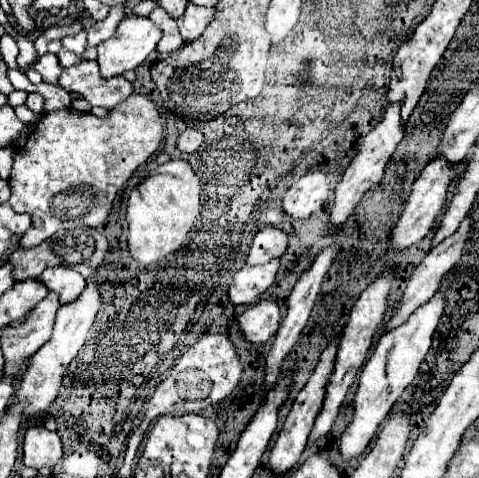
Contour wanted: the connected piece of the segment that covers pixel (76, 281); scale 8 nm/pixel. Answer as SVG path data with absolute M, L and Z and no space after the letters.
M48 268L42 276L48 290L54 290L60 296L60 304L68 304L80 296L84 290L84 276L74 268Z

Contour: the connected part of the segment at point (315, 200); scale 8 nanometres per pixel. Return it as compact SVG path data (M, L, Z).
M308 172L288 188L282 200L282 210L292 220L304 220L328 202L330 192L332 182L326 172Z

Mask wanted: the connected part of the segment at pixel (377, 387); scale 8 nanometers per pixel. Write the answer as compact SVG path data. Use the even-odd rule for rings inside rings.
M438 292L428 304L420 306L406 324L402 324L400 328L386 332L380 336L380 342L376 346L376 350L370 354L370 358L366 360L362 372L360 372L360 380L358 380L358 390L354 396L354 414L350 424L344 428L342 436L340 436L340 444L338 444L338 452L342 456L348 458L356 458L360 456L366 446L370 444L372 436L376 434L378 426L384 422L384 418L388 416L392 404L398 400L398 396L404 392L404 388L408 384L412 384L414 376L418 374L418 366L424 360L424 356L430 350L432 344L432 334L438 326L438 320L444 312L444 298Z

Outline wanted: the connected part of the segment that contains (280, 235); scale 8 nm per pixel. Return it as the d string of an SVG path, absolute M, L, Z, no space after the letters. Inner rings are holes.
M274 226L262 228L254 236L254 242L252 242L252 246L248 250L248 256L246 256L246 264L248 266L266 264L268 260L280 258L286 252L288 238L290 236L284 230L280 230L280 228L274 228Z

